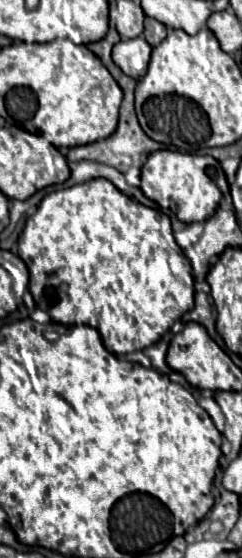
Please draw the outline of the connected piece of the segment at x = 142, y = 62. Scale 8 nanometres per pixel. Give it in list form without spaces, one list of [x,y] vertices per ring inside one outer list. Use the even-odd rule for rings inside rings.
[[[143,37],[123,39],[113,47],[115,65],[129,77],[141,79],[147,73],[151,45]]]

